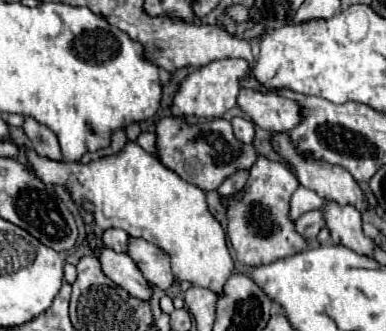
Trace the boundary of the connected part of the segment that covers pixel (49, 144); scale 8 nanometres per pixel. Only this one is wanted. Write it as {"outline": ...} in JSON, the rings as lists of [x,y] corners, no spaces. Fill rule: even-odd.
{"outline":[[[30,116],[24,118],[24,126],[22,128],[24,128],[24,134],[32,142],[32,148],[34,148],[34,152],[38,156],[44,156],[44,158],[50,158],[50,160],[60,160],[60,162],[64,160],[64,156],[60,152],[60,146],[58,146],[58,138],[50,128],[38,124]]]}

